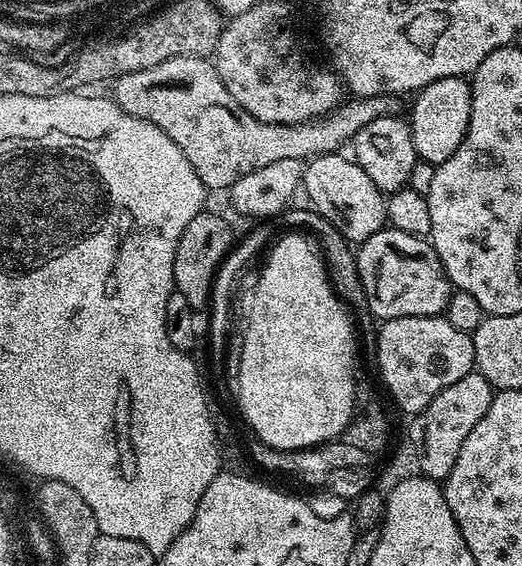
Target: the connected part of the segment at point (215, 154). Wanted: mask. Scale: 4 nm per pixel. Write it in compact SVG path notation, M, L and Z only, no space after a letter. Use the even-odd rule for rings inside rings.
M204 57L168 58L158 66L126 72L113 81L112 99L125 112L156 125L192 162L192 170L208 190L229 190L244 174L271 162L296 158L309 162L329 152L342 152L368 122L399 111L393 95L359 96L347 99L326 116L303 124L269 124L248 114L228 94L217 68Z

